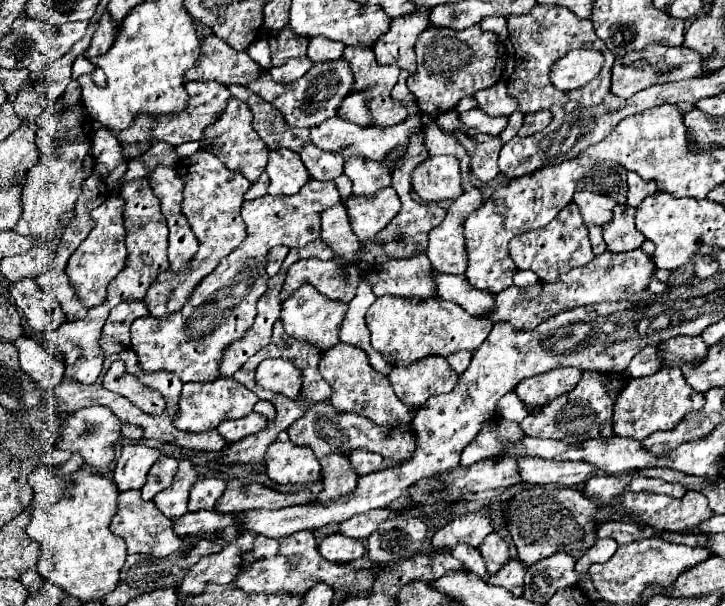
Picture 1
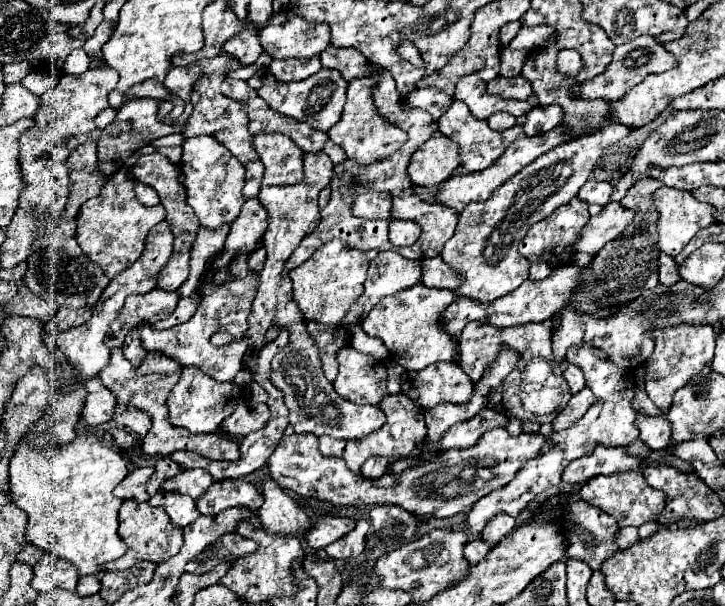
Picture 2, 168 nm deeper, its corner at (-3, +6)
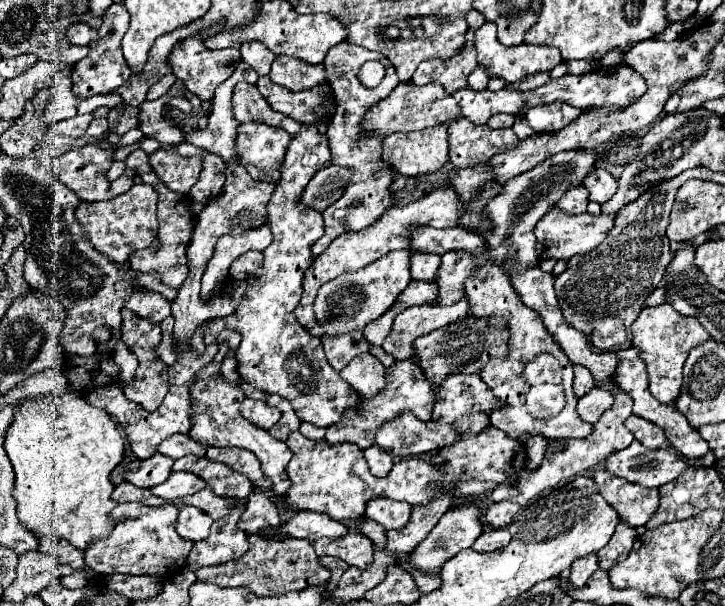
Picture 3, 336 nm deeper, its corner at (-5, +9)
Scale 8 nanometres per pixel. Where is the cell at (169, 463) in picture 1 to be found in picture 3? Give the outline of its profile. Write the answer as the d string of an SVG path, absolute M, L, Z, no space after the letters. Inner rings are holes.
M152 455L150 459L146 461L140 461L140 459L134 459L122 473L124 481L128 483L134 483L136 487L156 487L160 483L164 483L170 475L170 469L172 469L172 459L166 457L166 455Z

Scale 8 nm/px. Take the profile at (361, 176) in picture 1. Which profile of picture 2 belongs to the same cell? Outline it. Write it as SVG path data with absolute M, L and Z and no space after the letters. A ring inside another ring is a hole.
M374 72L370 76L360 76L360 78L354 78L348 82L348 94L346 94L342 118L328 130L330 140L334 144L342 146L346 156L350 160L358 162L360 166L368 166L382 158L388 158L390 154L400 150L408 140L408 134L404 130L400 130L398 126L394 126L386 118L382 118L382 114L378 114L378 110L374 106L374 98L372 98L374 78L378 78L378 72Z

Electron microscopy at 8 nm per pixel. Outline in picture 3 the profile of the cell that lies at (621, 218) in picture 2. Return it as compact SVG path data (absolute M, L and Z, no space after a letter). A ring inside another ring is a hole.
M556 205L550 207L550 211L538 221L534 235L538 239L536 243L536 255L540 261L544 259L564 259L568 261L574 255L582 255L588 253L596 247L596 243L602 243L602 239L608 235L608 231L614 227L614 219L616 215L590 215L590 213L580 213L580 215L568 215L564 211L560 211Z

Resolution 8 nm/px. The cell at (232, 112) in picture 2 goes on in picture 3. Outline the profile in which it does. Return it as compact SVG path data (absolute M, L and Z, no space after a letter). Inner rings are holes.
M198 35L176 43L172 53L168 55L168 65L172 67L172 73L178 79L182 79L186 89L190 89L194 95L198 95L200 101L212 99L214 97L214 83L226 81L232 75L232 71L236 69L238 63L240 63L240 51L236 51L236 49L210 51L210 49L204 47L204 43L202 43L202 39Z

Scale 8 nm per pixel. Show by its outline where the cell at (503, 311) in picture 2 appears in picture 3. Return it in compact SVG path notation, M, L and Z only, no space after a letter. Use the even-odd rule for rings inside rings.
M462 299L456 305L450 307L408 307L408 311L402 311L396 315L392 331L388 339L382 343L382 349L390 353L394 359L412 359L414 349L412 343L420 335L428 335L434 329L446 327L448 323L468 315L468 301Z

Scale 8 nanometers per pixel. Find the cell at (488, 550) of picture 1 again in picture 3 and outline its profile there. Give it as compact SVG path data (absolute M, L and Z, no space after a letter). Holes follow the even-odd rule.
M504 501L504 503L492 503L486 511L486 521L488 525L492 525L494 529L500 529L500 527L508 527L514 519L514 515L518 513L520 505L518 503L512 503L512 501Z

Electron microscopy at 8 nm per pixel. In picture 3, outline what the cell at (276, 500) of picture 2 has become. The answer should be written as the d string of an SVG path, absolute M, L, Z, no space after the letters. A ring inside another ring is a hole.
M226 343L219 345L218 353L210 365L206 365L202 371L196 373L196 383L192 383L192 427L190 427L190 437L202 445L214 445L214 447L240 447L252 451L258 461L262 463L264 475L274 483L272 491L274 495L284 495L284 491L290 487L290 479L286 475L286 465L292 459L292 453L284 441L274 439L268 431L256 427L254 423L248 423L240 415L240 403L246 399L244 391L228 383L222 373L222 359L228 352Z

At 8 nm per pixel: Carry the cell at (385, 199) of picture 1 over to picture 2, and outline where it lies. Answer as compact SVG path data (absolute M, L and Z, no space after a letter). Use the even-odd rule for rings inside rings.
M364 192L364 194L354 194L352 202L352 214L358 218L366 220L378 220L378 218L388 218L390 216L390 194L382 192Z

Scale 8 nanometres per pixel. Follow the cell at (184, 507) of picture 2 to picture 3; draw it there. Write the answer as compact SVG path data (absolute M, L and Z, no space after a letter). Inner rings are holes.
M184 507L184 509L180 509L176 531L180 537L196 543L196 541L202 541L208 537L210 525L212 525L212 519L208 515L204 515L196 507Z

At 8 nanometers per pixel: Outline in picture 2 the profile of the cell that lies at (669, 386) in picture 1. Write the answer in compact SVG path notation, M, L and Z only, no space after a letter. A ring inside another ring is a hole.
M638 414L636 416L636 426L640 430L642 442L652 448L652 450L662 450L670 446L670 436L672 436L672 426L666 414L660 416L648 416L648 414Z

